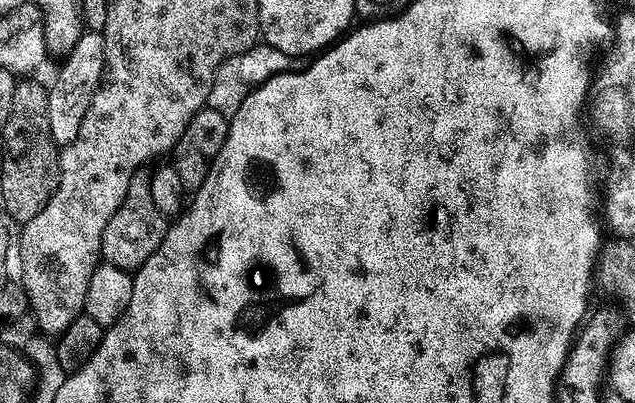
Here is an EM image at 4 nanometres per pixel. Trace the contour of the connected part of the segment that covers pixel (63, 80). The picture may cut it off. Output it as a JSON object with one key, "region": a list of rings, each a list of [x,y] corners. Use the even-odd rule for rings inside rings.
{"region":[[[100,32],[81,34],[78,44],[63,55],[60,71],[56,74],[48,91],[48,119],[50,120],[50,136],[57,147],[68,146],[78,136],[78,128],[82,128],[82,116],[86,116],[86,108],[90,108],[90,100],[94,100],[96,90],[104,77],[104,35]]]}

